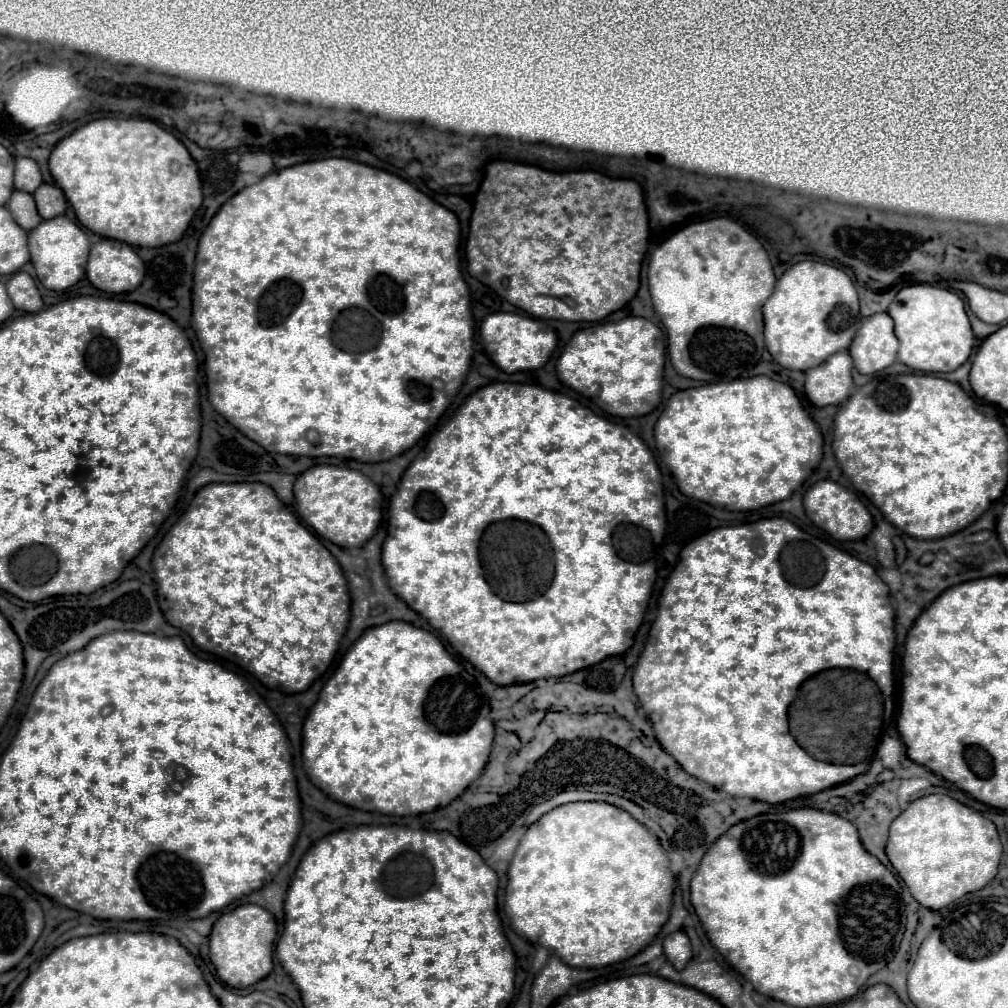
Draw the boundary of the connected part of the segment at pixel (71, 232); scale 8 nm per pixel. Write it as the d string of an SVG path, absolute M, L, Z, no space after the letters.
M59 215L47 221L41 221L31 233L29 233L29 253L31 261L35 265L35 273L39 281L53 291L63 291L67 287L73 287L83 275L87 267L87 255L89 255L89 237L81 227L77 227L69 217Z

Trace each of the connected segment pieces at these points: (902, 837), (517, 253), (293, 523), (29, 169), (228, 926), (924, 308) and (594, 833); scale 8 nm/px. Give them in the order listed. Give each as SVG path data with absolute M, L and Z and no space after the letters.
M925 795L909 803L909 807L891 823L887 857L899 877L909 887L911 895L927 909L943 909L955 899L985 887L995 875L1001 859L1001 841L995 825L971 807L951 799L949 795Z
M497 161L489 165L475 201L465 247L467 271L533 317L601 321L637 293L647 237L647 209L637 181L611 179L595 171L553 173L535 165Z
M211 483L199 489L189 505L189 511L171 527L171 531L163 537L161 545L155 549L153 569L157 577L157 587L159 587L159 593L157 593L159 607L173 627L191 635L195 645L201 647L203 651L229 657L229 661L253 673L263 685L285 691L285 693L305 691L317 677L321 677L329 669L337 653L339 639L343 637L349 623L351 599L341 565L327 551L327 547L321 545L321 541L313 533L309 533L307 527L303 527L299 519L277 499L275 491L263 483Z
M15 159L15 189L33 193L43 183L39 165L33 159Z
M241 905L229 913L223 913L209 935L209 955L211 963L217 969L221 981L229 987L245 989L263 977L267 977L273 969L273 941L277 935L277 923L273 915L261 905Z
M917 283L903 287L887 309L899 339L899 361L911 369L927 373L947 373L963 365L973 349L973 331L965 313L965 303L947 289Z
M597 801L567 803L535 821L525 831L507 875L505 913L515 933L549 947L571 967L605 967L645 949L669 917L675 883L659 839L627 811Z

